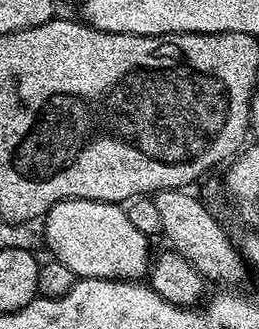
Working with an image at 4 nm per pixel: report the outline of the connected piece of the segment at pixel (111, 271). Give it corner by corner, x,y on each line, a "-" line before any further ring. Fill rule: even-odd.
65,200
59,202
45,216
47,222
47,246
52,250
54,261
65,264
81,278
114,278
116,280
139,280
148,273
153,261
153,250
147,247
148,235
137,232
129,224
129,216
122,205
114,202
94,202
93,200

